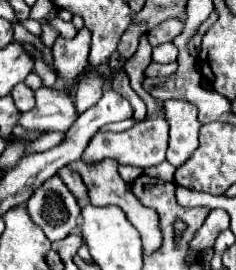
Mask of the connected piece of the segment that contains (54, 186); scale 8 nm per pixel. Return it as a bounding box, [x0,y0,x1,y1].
[28,176,80,242]

